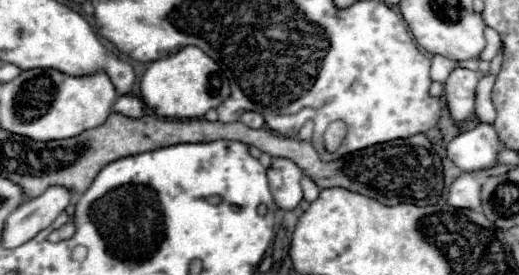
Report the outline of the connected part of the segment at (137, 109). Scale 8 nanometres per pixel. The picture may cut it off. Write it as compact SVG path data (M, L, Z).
M134 93L118 97L116 99L116 111L122 113L122 115L126 115L126 117L132 117L132 119L140 119L140 117L146 115L140 97L136 97Z

